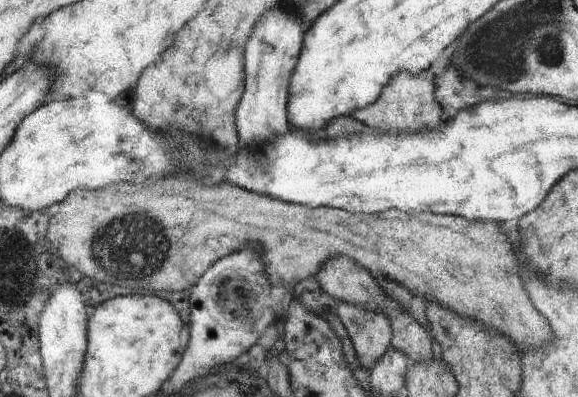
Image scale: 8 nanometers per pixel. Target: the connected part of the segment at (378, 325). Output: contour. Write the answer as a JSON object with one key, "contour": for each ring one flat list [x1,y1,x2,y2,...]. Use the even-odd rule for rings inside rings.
{"contour":[[339,303,338,316,355,349,358,365,371,371,392,345,391,319,381,312]]}

